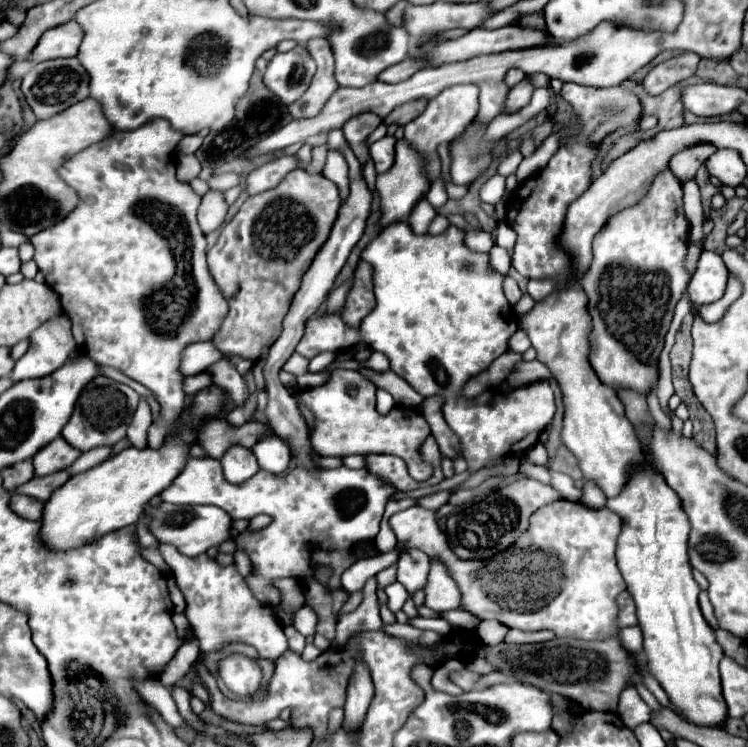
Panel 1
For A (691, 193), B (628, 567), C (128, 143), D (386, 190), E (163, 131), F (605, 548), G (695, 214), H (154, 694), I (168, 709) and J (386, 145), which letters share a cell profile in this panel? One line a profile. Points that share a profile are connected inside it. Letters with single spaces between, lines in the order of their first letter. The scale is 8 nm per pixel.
A G
B
C E
D
F
H I
J

